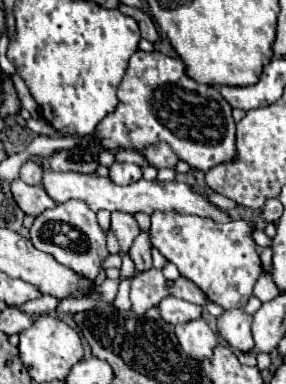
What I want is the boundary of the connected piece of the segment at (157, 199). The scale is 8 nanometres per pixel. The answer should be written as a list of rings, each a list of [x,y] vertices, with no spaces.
[[[43,166],[41,170],[43,170],[43,188],[55,202],[65,202],[65,200],[77,198],[77,200],[87,202],[93,212],[119,210],[119,212],[129,212],[129,214],[133,214],[133,212],[151,214],[155,210],[163,210],[163,212],[177,210],[181,214],[195,214],[201,218],[213,218],[215,222],[229,222],[231,220],[223,210],[209,204],[205,196],[193,192],[187,184],[181,184],[181,182],[159,182],[159,180],[147,182],[141,178],[129,186],[119,186],[113,180],[109,180],[107,176],[93,176],[93,174],[81,174],[81,172],[53,172],[49,166]]]

